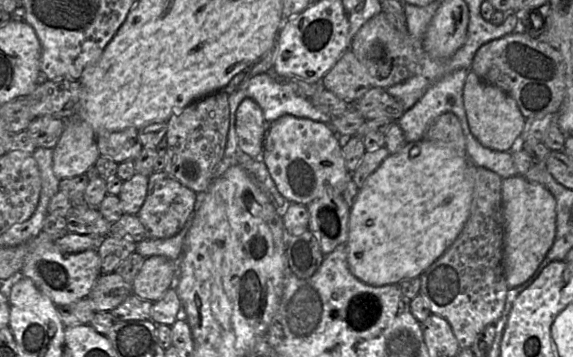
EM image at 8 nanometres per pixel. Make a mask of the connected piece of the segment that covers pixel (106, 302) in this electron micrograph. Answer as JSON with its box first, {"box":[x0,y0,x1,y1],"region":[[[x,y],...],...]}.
{"box":[87,272,132,312],"region":[[[114,272],[101,274],[87,298],[91,300],[96,312],[111,312],[132,294],[132,284]]]}

